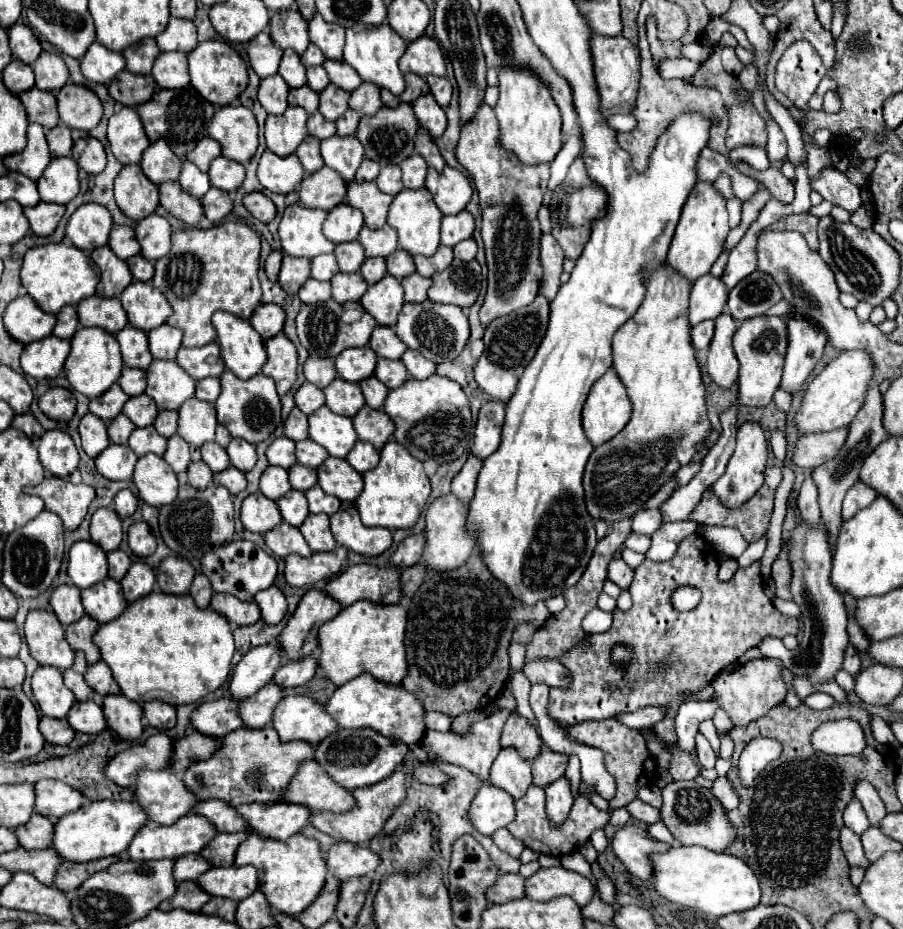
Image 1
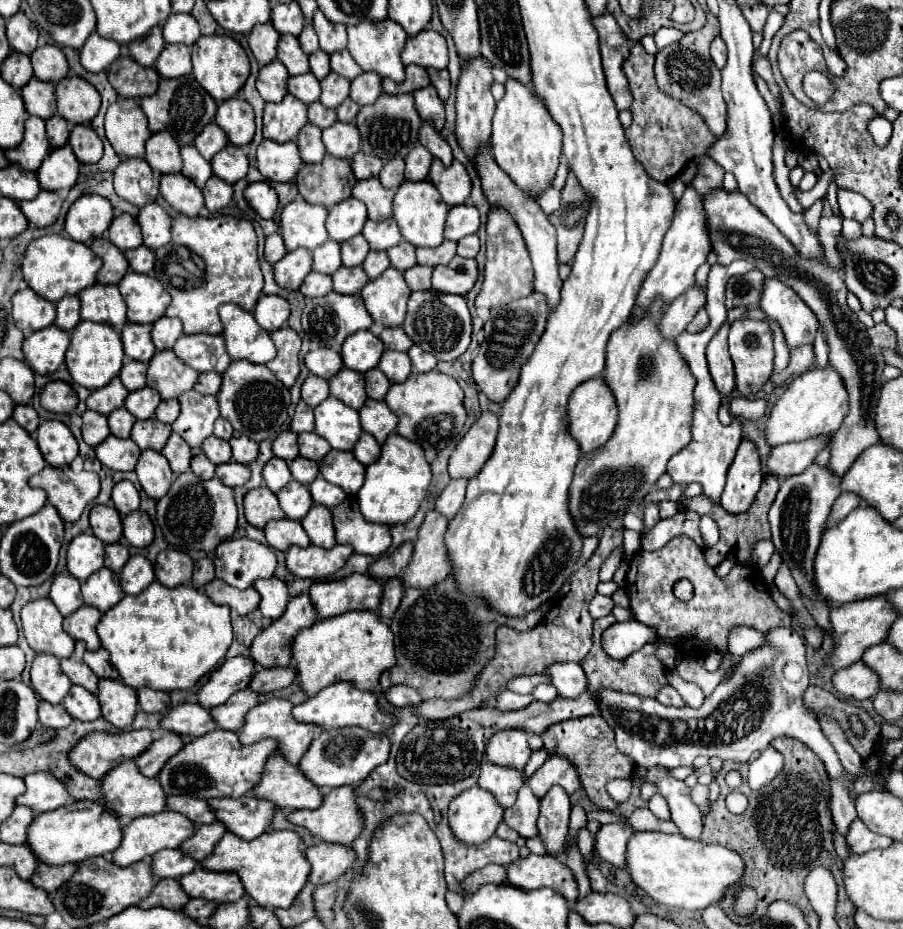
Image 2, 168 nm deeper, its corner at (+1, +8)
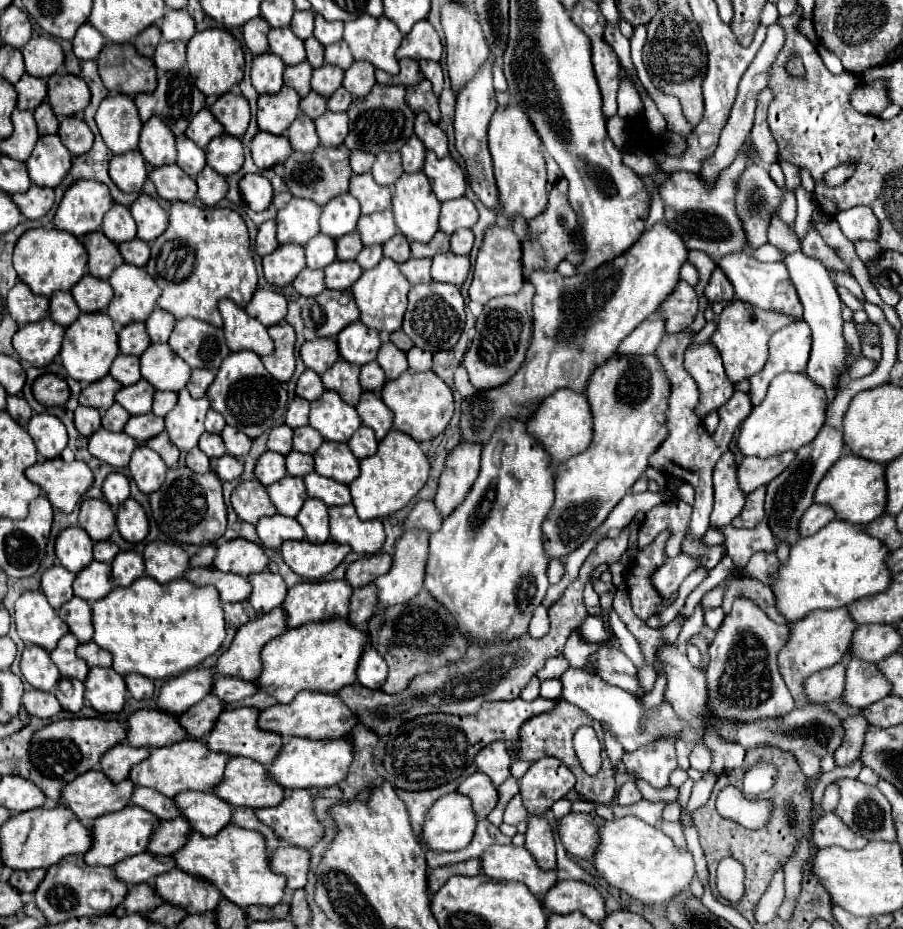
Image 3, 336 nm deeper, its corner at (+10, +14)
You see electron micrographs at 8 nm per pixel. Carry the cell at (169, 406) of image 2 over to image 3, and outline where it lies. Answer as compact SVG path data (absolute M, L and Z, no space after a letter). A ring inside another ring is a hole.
M158 392L154 394L154 404L152 404L152 412L158 416L168 414L178 402L178 394L176 392Z

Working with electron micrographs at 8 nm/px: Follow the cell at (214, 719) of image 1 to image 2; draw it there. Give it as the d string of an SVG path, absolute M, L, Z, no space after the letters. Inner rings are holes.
M181 704L167 712L167 716L161 720L161 726L163 730L175 732L189 742L211 732L215 728L215 722L211 720L209 710L201 708L199 704Z

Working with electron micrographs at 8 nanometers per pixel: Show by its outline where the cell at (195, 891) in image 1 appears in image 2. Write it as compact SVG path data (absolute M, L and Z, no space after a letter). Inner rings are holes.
M159 880L151 894L139 904L141 908L169 908L169 910L181 910L189 902L187 894L179 888L177 880Z

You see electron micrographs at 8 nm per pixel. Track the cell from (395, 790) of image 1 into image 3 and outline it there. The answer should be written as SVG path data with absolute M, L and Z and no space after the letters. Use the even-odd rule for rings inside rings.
M290 790L278 806L260 808L256 816L292 846L310 848L324 836L324 826L314 814L314 790Z

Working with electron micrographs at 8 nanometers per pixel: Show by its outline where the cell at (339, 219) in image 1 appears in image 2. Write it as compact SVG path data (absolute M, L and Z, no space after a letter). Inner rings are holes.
M347 198L339 204L335 204L333 208L329 208L329 216L327 216L329 238L341 244L341 242L361 234L365 220L367 220L365 204L355 198Z

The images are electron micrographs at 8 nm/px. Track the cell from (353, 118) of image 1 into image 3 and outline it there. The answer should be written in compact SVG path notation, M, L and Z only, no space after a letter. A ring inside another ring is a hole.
M338 88L330 98L328 98L328 110L330 112L344 112L348 110L352 102L352 94L346 88Z

